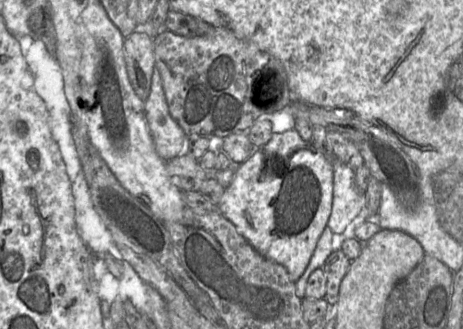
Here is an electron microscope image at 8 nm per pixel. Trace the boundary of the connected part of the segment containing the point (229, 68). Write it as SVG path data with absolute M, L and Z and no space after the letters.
M224 27L196 37L184 37L162 29L153 38L155 67L160 73L162 87L171 117L187 136L225 138L249 129L262 115L280 111L292 102L292 93L283 64L256 45L237 38Z

